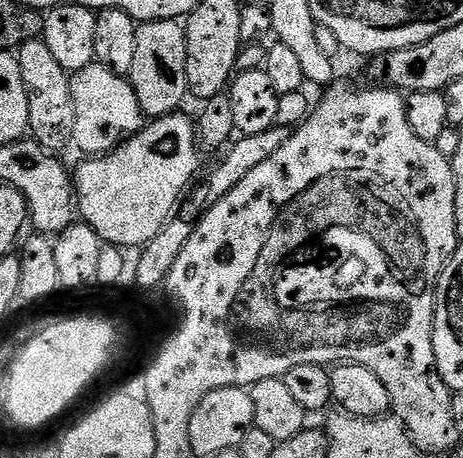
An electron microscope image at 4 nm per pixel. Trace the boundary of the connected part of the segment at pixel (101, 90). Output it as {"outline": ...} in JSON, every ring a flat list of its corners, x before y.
{"outline":[[94,62,91,66,83,66,83,70,72,73,71,102,75,102,75,134,73,144,86,157,103,156,112,152,123,140,129,139,143,126,143,113,139,106,139,98,135,98,135,90,128,79,115,74,110,68]]}

